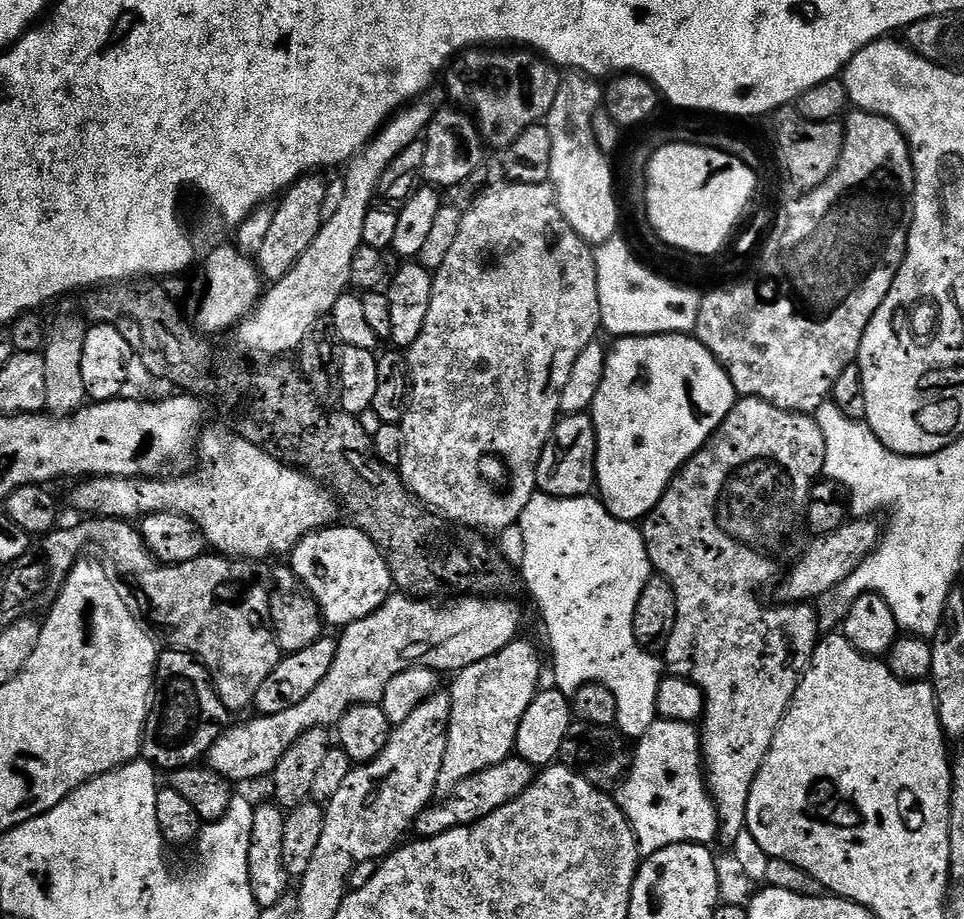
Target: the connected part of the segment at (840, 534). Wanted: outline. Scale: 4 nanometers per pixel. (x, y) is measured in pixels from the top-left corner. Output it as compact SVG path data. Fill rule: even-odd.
M853 519L845 522L840 529L823 538L816 544L809 543L799 560L791 565L788 577L785 575L784 596L788 602L812 602L815 596L824 596L827 592L835 593L844 580L850 578L862 563L881 543L880 528L876 520Z

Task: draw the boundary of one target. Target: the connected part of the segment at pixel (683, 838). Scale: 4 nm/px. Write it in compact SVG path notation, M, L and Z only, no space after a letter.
M658 718L634 748L632 767L619 785L618 803L636 833L640 851L651 854L675 844L711 845L720 831L718 805L709 786L700 780L671 780L671 776L700 776L706 772L701 729L695 723Z

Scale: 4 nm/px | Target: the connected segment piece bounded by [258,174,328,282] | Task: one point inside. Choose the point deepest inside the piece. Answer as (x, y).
(301, 216)

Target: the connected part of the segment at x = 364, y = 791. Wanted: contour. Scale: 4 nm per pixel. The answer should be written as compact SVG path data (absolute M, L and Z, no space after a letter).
M451 695L431 696L418 706L418 710L414 710L414 714L410 714L410 718L406 718L406 722L395 725L388 745L375 759L353 767L339 787L338 794L334 794L324 808L324 829L316 851L317 861L344 862L344 868L351 874L362 862L383 860L405 839L404 831L415 825L421 812L433 803L432 795L437 795L440 771L448 750L448 723L451 718Z

